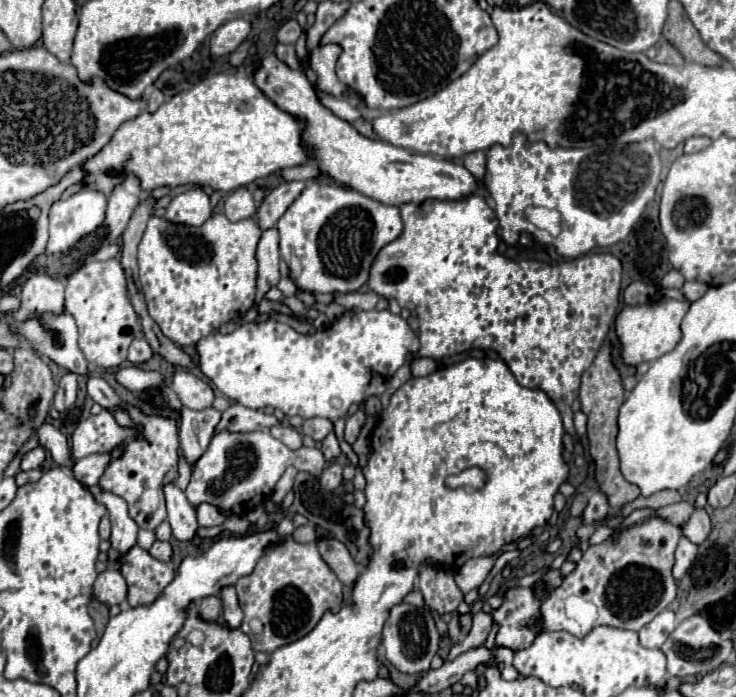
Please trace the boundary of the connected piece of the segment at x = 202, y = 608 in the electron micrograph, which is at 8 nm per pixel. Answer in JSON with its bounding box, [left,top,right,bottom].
[198,596,222,622]

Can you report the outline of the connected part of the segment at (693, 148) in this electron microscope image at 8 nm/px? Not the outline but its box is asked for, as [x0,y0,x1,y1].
[684,138,710,154]

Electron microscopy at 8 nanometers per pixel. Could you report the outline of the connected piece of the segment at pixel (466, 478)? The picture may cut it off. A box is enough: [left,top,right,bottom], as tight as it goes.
[446,468,484,488]

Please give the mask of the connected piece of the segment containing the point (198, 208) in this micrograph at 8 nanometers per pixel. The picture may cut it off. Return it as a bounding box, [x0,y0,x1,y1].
[166,188,212,226]

